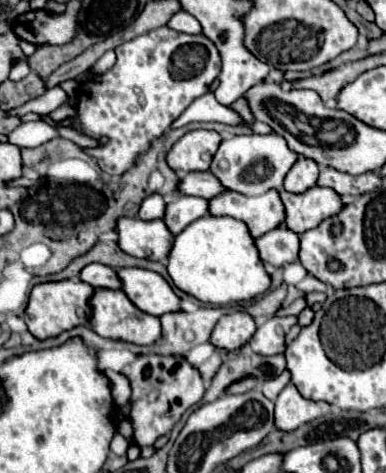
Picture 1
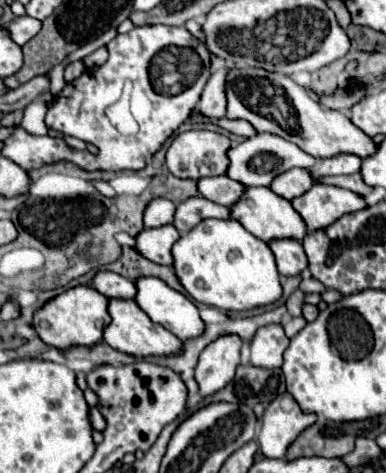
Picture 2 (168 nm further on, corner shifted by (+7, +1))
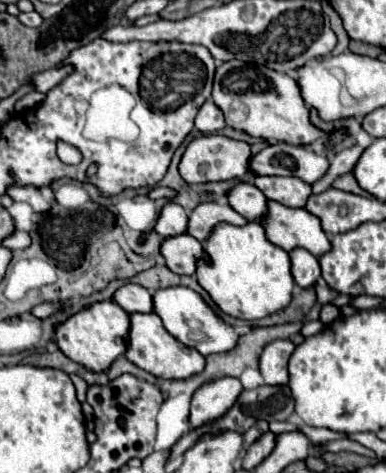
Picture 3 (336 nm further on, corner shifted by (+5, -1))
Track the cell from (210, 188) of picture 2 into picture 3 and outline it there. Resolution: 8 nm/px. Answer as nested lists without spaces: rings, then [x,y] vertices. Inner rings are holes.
[[[238,184],[228,194],[230,206],[248,222],[260,222],[268,212],[268,198],[254,184]]]

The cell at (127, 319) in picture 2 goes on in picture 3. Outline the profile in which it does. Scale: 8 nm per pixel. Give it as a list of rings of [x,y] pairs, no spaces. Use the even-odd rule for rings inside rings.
[[[154,312],[152,314],[130,314],[130,320],[132,320],[132,328],[130,328],[128,350],[126,350],[126,358],[130,362],[166,380],[186,380],[204,370],[206,358],[196,348],[188,348],[182,342],[178,342],[174,336],[170,336],[158,314]]]

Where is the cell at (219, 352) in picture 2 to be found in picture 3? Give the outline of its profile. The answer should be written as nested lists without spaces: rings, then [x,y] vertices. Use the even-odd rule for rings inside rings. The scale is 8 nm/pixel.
[[[222,378],[198,388],[190,404],[190,426],[202,428],[222,418],[234,400],[238,400],[242,384],[238,378]]]

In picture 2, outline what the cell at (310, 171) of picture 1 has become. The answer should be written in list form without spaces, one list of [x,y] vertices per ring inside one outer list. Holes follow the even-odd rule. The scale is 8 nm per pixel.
[[[292,168],[292,170],[276,176],[274,182],[270,184],[270,188],[276,194],[280,194],[282,198],[292,200],[292,198],[302,196],[304,192],[308,192],[312,184],[314,184],[314,180],[312,180],[312,176],[310,176],[308,170],[304,170],[304,168]]]

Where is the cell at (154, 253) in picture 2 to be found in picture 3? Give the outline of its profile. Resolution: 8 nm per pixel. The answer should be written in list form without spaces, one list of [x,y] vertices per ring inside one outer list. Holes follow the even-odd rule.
[[[182,234],[182,236],[174,236],[174,238],[166,238],[162,248],[160,248],[166,266],[176,272],[176,274],[186,274],[186,276],[194,276],[196,274],[196,262],[204,260],[210,262],[210,258],[206,256],[206,250],[202,246],[202,242],[194,240],[190,234]]]

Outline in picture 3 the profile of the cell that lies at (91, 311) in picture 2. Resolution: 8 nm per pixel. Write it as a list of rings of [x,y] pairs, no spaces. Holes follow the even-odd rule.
[[[96,302],[90,308],[74,314],[56,330],[56,344],[60,350],[90,372],[106,372],[110,364],[126,354],[126,336],[130,334],[130,316],[116,302]]]

